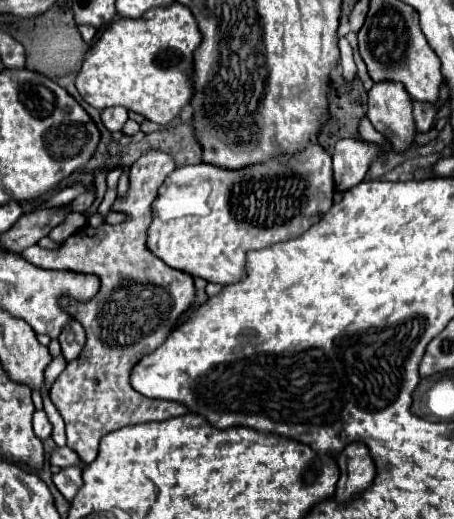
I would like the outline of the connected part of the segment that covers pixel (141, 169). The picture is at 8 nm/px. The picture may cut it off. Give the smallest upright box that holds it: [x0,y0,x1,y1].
[21,149,195,465]

